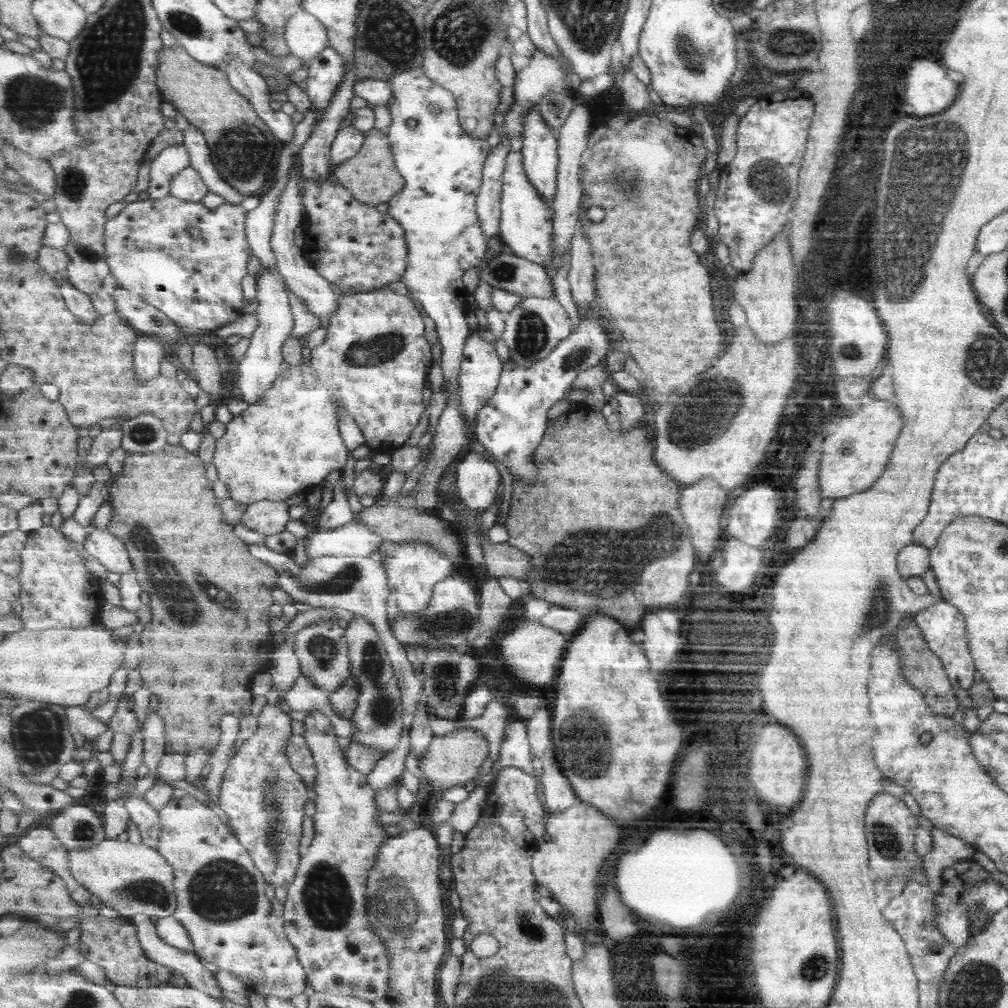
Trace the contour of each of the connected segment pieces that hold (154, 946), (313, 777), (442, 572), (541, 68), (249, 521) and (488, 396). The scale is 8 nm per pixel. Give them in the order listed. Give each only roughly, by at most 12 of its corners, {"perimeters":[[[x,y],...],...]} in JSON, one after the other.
{"perimeters":[[[133,917],[146,957],[180,973],[189,987],[215,998],[215,973],[195,952],[167,944],[153,918]],[[304,735],[286,748],[291,768],[311,789],[317,782],[315,759]],[[425,541],[378,551],[401,611],[427,608],[435,584],[455,576]],[[537,48],[518,72],[514,104],[504,116],[508,138],[524,134],[532,106],[570,92],[562,64]],[[248,505],[242,523],[266,536],[285,531],[289,506]],[[474,332],[459,375],[472,439],[479,411],[498,391],[504,364]]]}

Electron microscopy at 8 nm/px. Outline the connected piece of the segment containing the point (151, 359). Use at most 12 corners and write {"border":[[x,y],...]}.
{"border":[[139,335],[134,368],[140,380],[161,372],[169,348],[155,336]]}

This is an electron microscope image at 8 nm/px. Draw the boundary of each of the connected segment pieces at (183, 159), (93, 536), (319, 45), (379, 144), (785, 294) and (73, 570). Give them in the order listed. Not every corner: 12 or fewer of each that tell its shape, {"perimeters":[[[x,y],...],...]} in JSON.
{"perimeters":[[[183,144],[152,161],[149,199],[170,196],[175,175],[190,166]],[[93,521],[84,547],[110,572],[133,572],[123,541]],[[303,8],[285,36],[308,68],[330,44],[327,27]],[[370,130],[332,177],[363,205],[406,187],[390,136]],[[788,230],[729,282],[766,345],[795,335]],[[29,536],[17,605],[26,630],[86,628],[106,603],[78,544]]]}

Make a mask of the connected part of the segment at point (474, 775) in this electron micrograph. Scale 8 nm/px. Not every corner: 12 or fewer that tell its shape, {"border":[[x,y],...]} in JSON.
{"border":[[473,728],[435,735],[420,765],[433,790],[478,781],[490,741]]}

